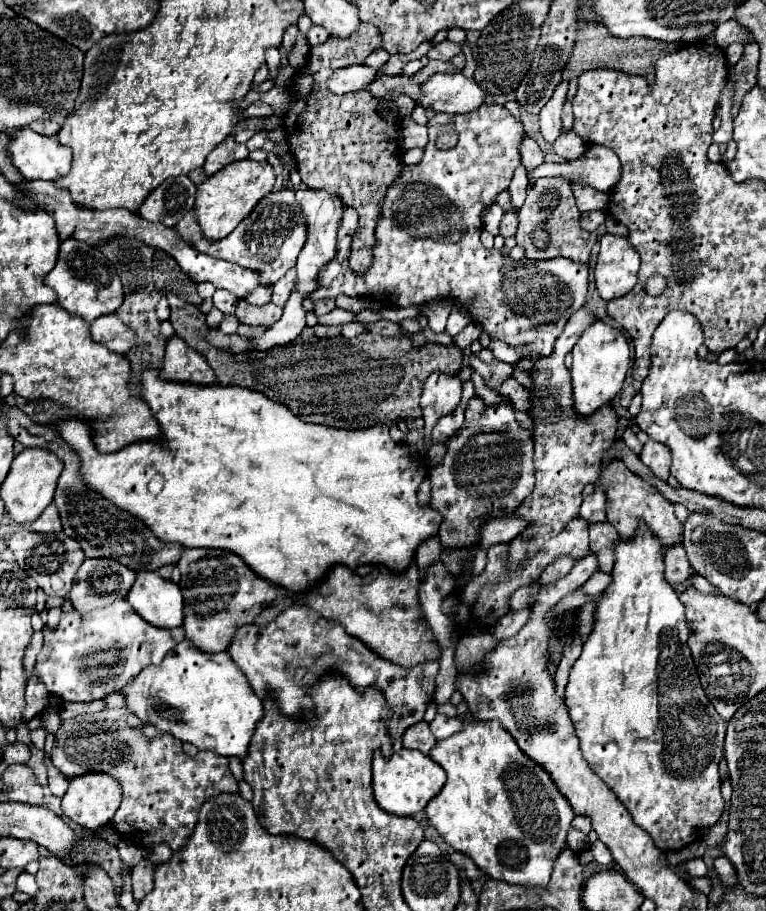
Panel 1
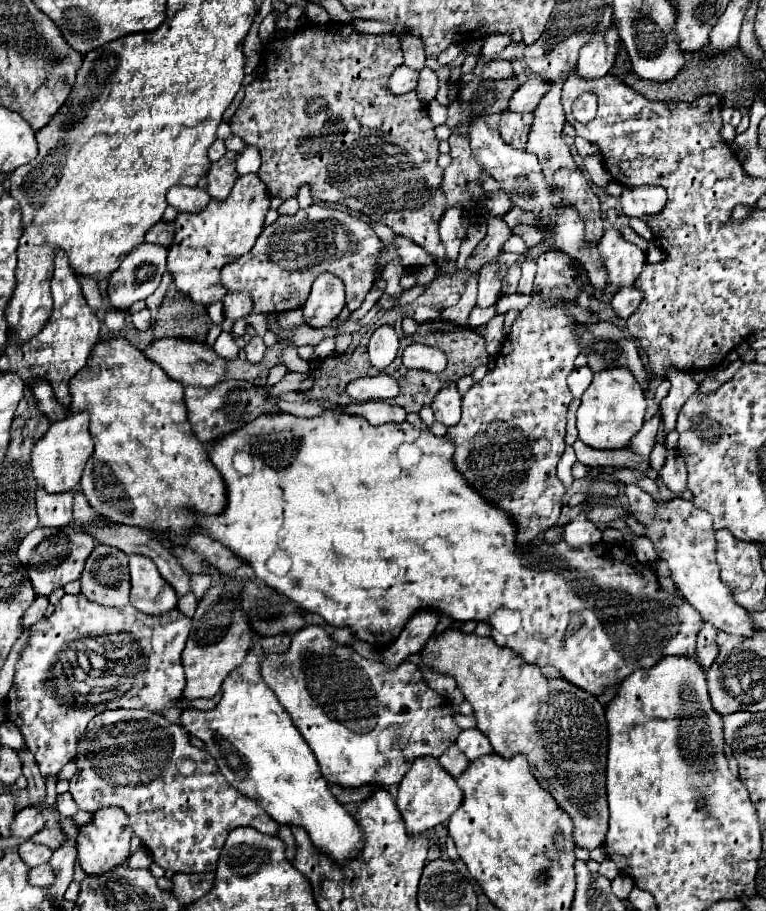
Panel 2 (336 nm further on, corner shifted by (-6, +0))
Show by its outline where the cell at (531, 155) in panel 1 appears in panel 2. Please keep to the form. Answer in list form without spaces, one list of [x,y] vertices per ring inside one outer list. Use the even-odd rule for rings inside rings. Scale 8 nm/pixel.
[[[505,112],[505,116],[501,118],[499,132],[501,132],[501,138],[507,140],[509,146],[513,146],[517,150],[525,150],[529,126],[531,126],[531,114]]]

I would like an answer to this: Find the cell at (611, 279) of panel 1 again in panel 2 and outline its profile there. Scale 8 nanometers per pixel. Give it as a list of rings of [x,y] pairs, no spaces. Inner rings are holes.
[[[609,228],[597,244],[613,286],[633,286],[645,266],[645,252],[621,238],[619,230]]]

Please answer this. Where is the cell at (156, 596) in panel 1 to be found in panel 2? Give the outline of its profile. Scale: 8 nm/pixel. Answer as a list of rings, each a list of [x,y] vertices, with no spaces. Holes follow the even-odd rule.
[[[129,556],[131,604],[149,616],[161,616],[177,606],[175,590],[161,578],[151,558]]]

